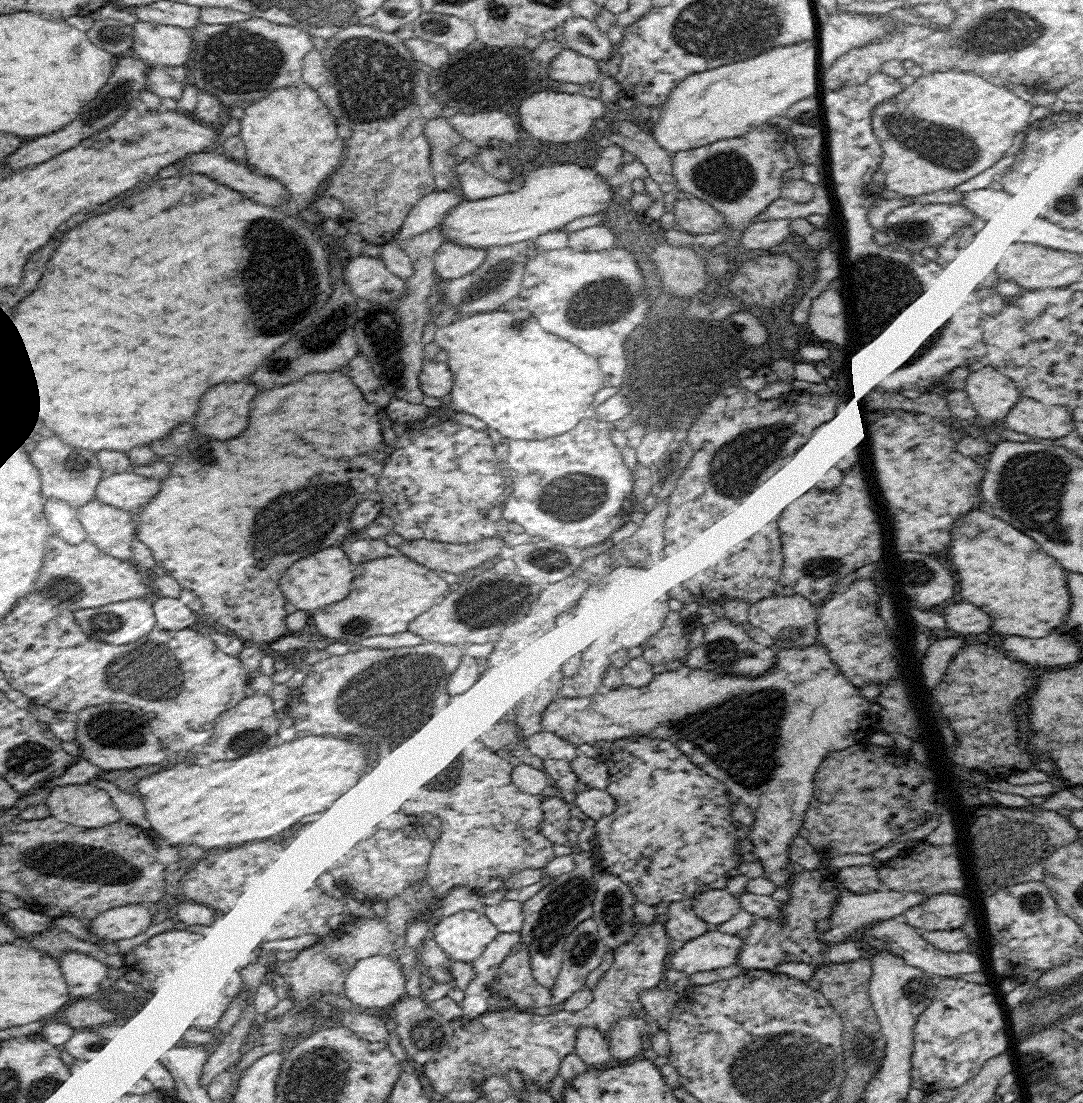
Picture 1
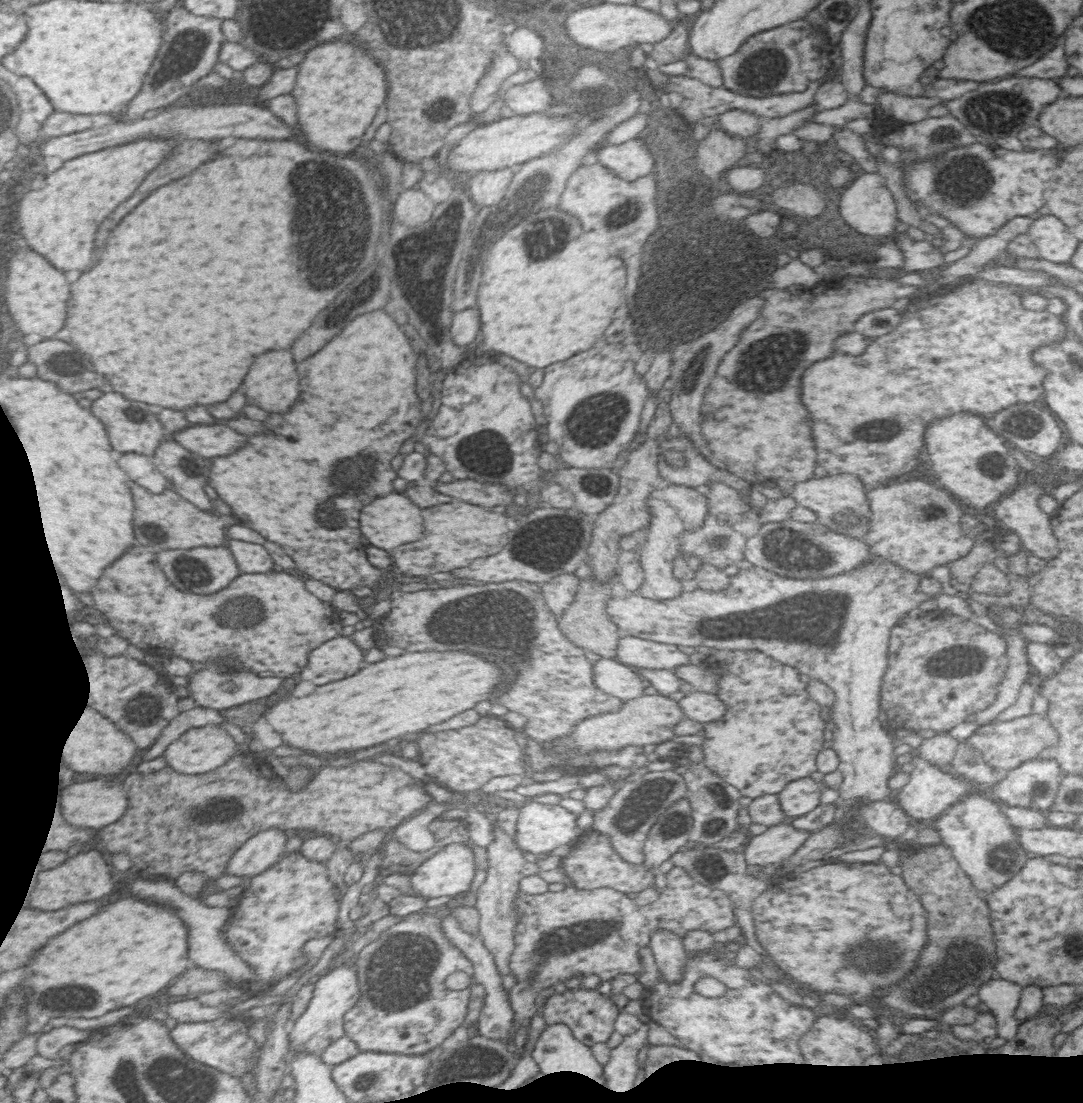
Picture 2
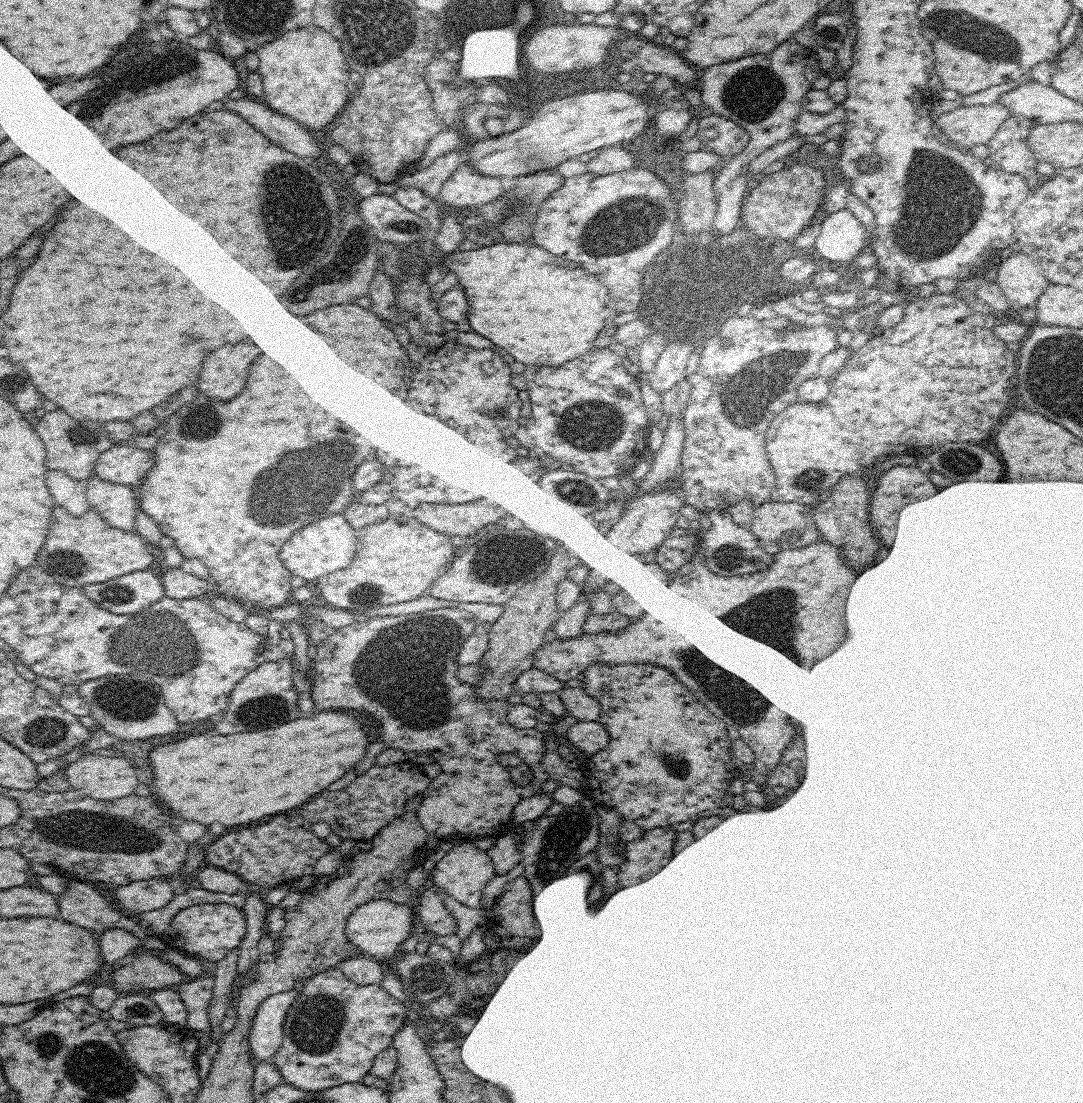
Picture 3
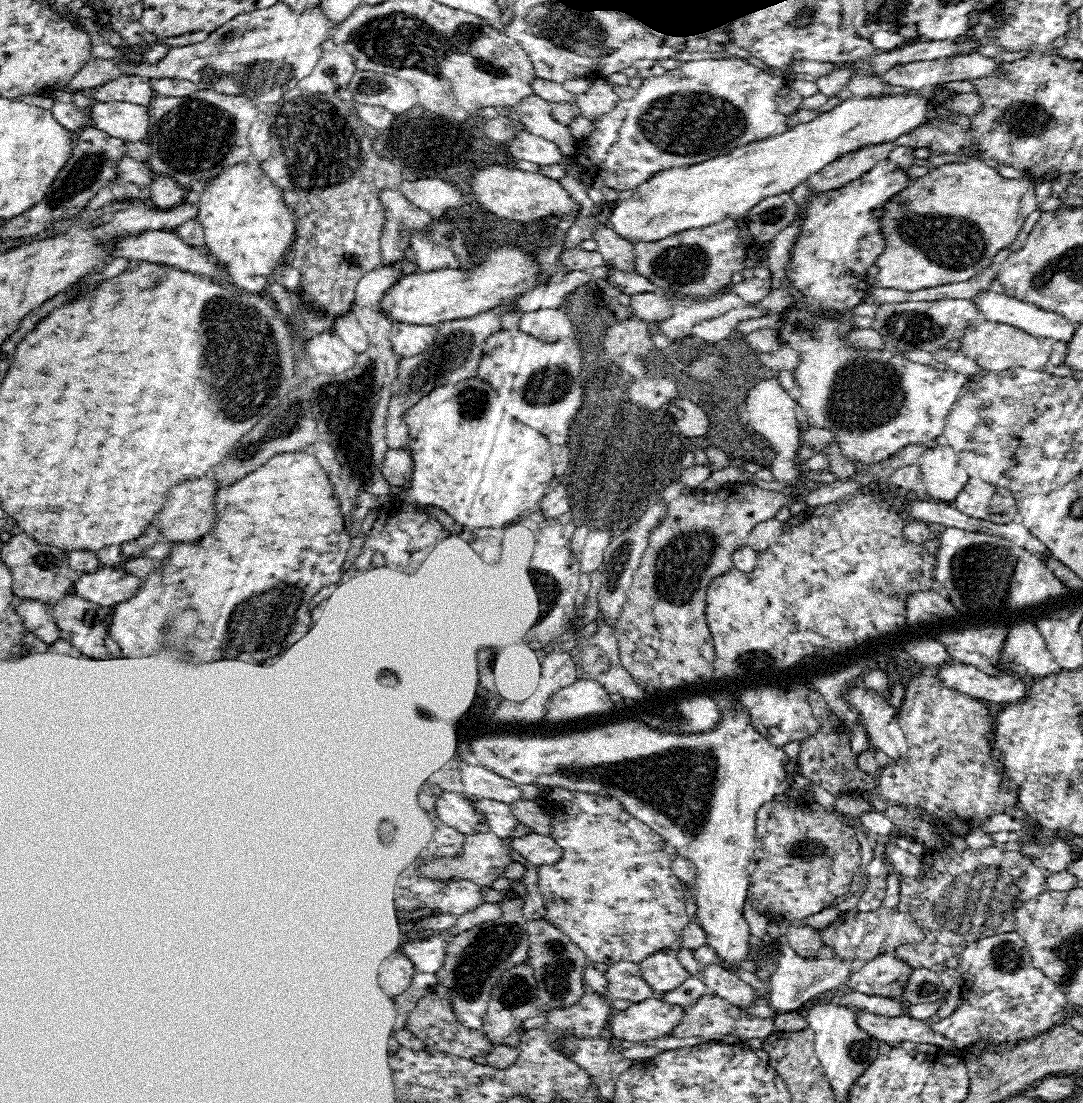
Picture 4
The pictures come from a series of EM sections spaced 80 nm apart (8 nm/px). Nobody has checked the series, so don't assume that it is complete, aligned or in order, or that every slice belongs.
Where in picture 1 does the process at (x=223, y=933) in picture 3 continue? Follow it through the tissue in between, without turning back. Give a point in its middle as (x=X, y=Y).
(x=169, y=965)

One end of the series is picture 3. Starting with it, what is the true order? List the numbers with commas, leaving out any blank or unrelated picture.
3, 1, 4, 2

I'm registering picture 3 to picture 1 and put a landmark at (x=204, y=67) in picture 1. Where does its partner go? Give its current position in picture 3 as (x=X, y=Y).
(x=224, y=11)

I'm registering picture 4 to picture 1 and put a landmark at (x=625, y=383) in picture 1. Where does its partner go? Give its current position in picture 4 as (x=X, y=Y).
(x=574, y=469)

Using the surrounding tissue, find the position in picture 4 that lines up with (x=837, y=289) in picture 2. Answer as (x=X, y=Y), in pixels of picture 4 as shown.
(x=734, y=492)

